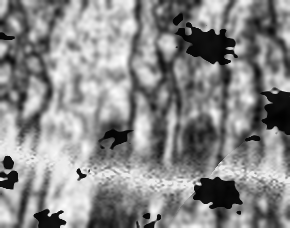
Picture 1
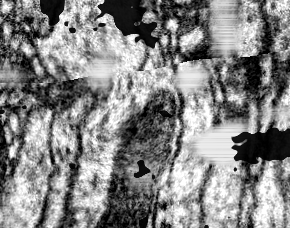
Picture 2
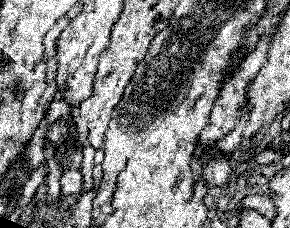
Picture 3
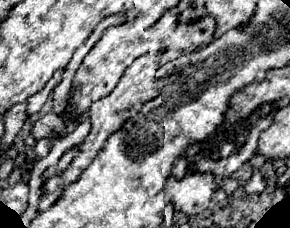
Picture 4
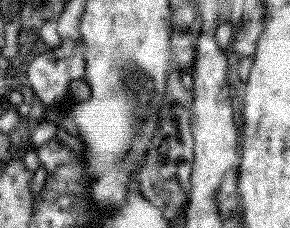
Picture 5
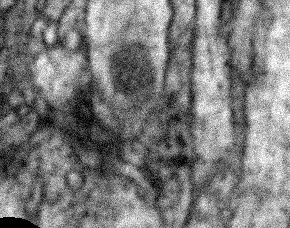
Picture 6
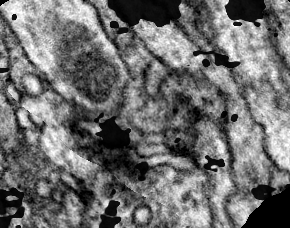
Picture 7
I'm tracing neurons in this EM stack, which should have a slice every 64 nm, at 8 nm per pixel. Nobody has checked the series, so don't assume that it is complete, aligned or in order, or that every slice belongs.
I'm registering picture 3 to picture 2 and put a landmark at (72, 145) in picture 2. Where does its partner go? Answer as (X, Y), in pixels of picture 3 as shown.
(225, 107)

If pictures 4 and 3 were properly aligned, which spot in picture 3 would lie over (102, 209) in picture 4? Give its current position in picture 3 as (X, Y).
(145, 214)

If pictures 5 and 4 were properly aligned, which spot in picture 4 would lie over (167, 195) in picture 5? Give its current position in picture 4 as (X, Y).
(187, 23)

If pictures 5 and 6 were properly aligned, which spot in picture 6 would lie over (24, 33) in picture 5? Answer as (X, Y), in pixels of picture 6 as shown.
(24, 33)

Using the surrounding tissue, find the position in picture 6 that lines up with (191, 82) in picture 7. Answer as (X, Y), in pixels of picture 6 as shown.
(199, 135)

